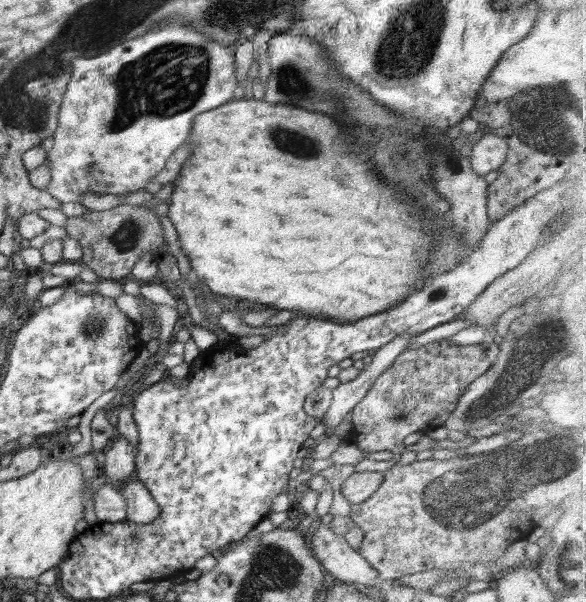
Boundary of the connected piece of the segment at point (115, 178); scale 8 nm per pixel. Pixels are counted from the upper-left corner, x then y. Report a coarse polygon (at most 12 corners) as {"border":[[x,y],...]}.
{"border":[[168,24],[71,80],[46,191],[143,190],[233,101],[233,47]]}

